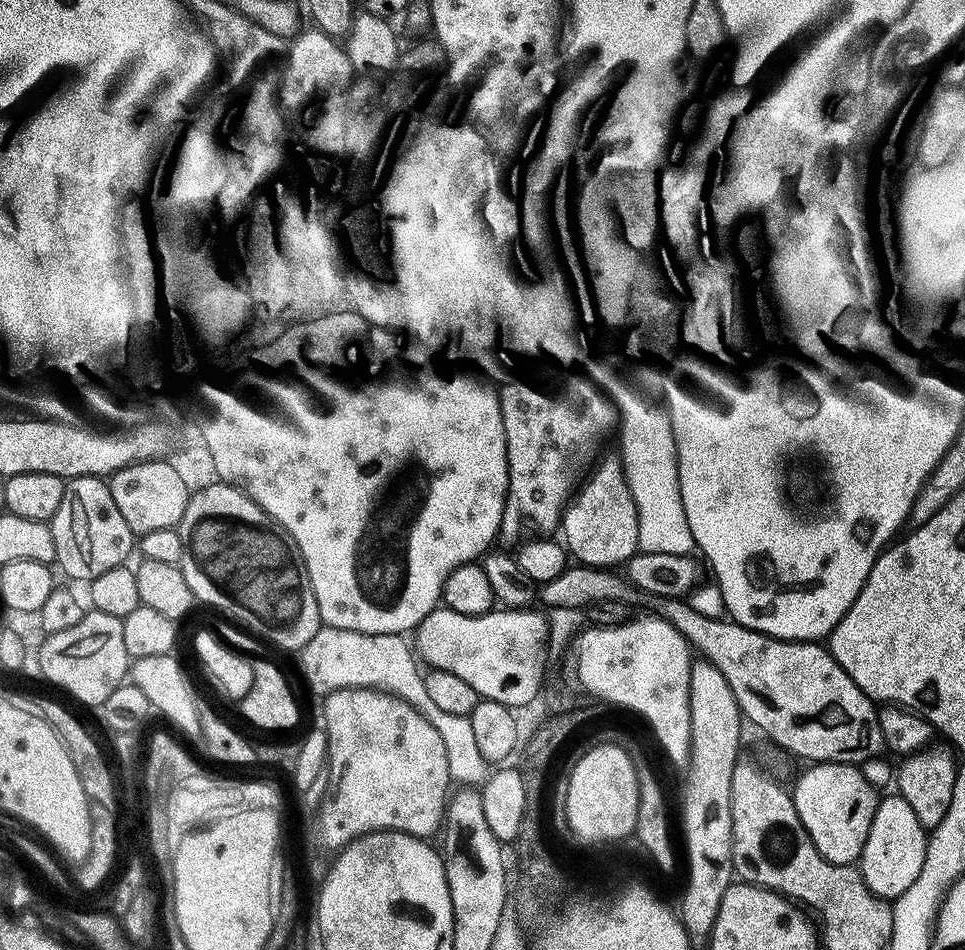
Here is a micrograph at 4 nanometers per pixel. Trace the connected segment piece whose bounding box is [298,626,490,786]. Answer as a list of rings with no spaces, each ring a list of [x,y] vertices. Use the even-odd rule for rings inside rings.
[[[321,626],[318,634],[305,648],[300,649],[300,668],[304,671],[309,686],[320,692],[319,694],[343,688],[375,688],[377,692],[388,692],[392,696],[402,698],[410,706],[417,708],[431,722],[434,730],[438,730],[438,734],[442,734],[449,777],[460,786],[483,785],[490,775],[490,765],[482,758],[482,750],[478,750],[471,719],[458,714],[446,714],[446,710],[441,710],[432,701],[430,694],[426,694],[424,672],[418,663],[418,657],[413,645],[404,640],[407,639],[403,635],[362,634]]]

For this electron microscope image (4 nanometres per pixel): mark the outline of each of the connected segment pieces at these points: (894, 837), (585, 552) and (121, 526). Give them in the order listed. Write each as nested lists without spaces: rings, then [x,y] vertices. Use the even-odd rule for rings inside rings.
[[[892,794],[879,801],[874,814],[874,822],[870,822],[870,834],[866,838],[866,846],[858,861],[860,873],[864,876],[866,886],[875,896],[889,902],[895,901],[918,878],[918,870],[922,870],[922,862],[926,858],[928,836],[926,829],[918,822],[914,810],[910,810],[910,802],[906,802],[899,794]]]
[[[619,455],[606,456],[591,469],[589,480],[579,485],[574,499],[564,509],[562,540],[577,565],[612,570],[617,567],[615,564],[627,565],[628,559],[636,555],[640,543],[638,510],[624,477],[624,466]]]
[[[76,476],[64,485],[62,503],[50,522],[55,563],[70,578],[89,583],[107,570],[123,567],[136,548],[136,537],[123,521],[107,481],[98,476]]]

